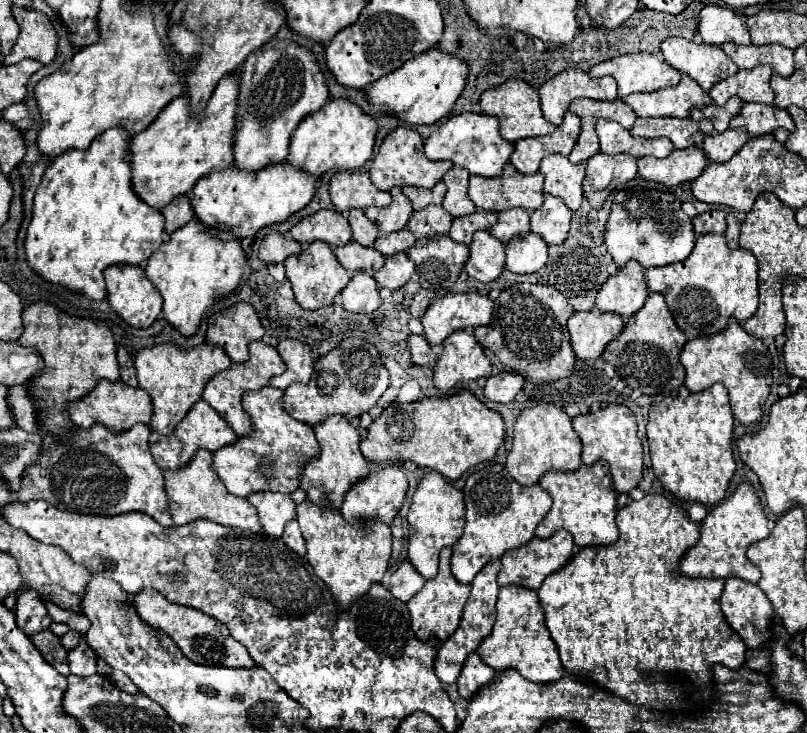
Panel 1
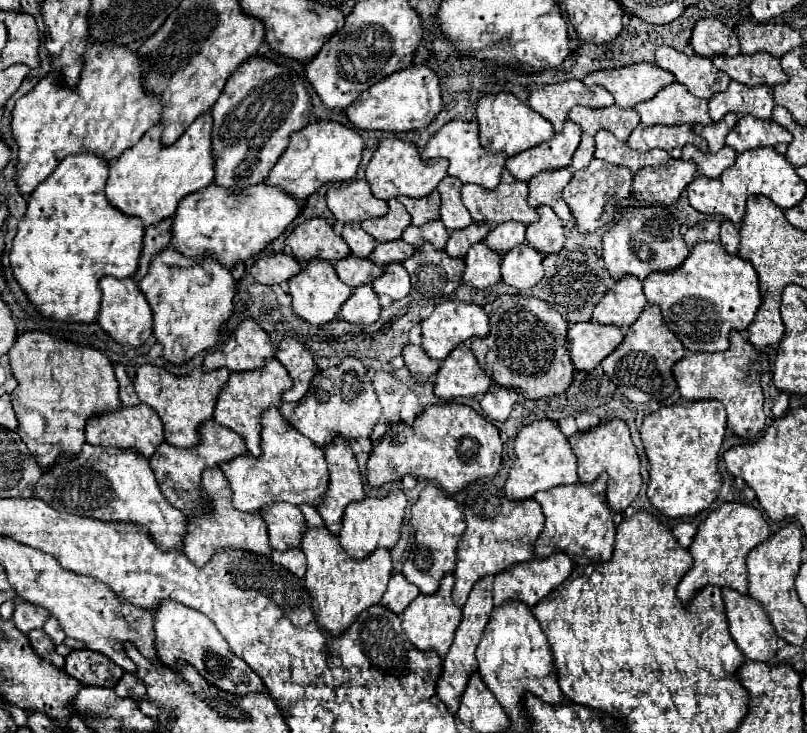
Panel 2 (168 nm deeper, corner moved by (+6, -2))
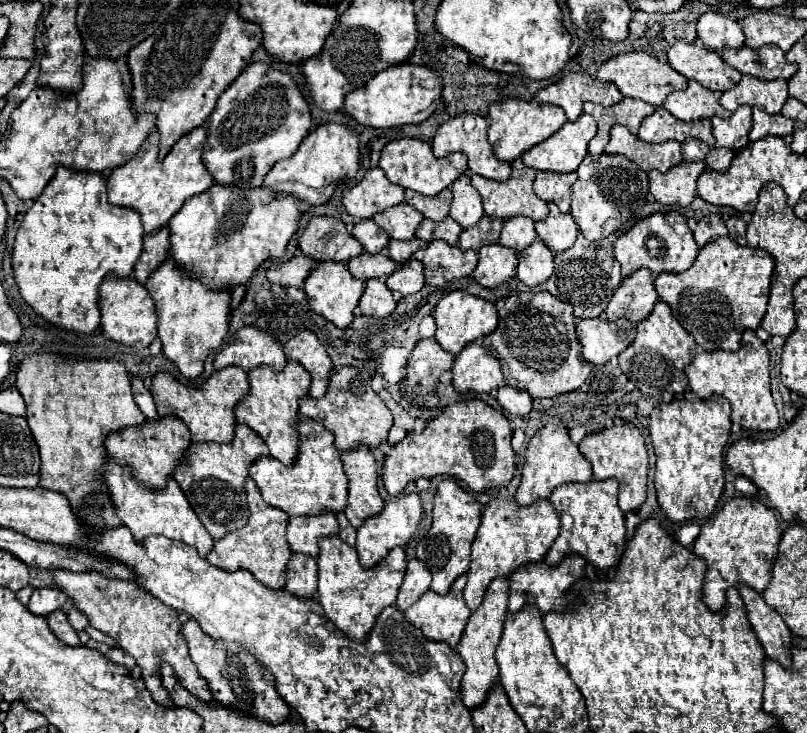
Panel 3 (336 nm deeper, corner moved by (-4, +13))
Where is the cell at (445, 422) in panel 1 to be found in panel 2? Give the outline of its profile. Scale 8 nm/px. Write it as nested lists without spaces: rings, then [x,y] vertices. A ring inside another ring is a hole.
[[[436,404],[426,408],[414,422],[408,426],[404,422],[390,424],[384,438],[374,446],[366,476],[372,488],[380,488],[386,482],[398,482],[406,474],[414,478],[432,480],[448,494],[462,492],[470,482],[496,476],[502,464],[502,440],[498,428],[476,414],[470,406],[464,404]]]

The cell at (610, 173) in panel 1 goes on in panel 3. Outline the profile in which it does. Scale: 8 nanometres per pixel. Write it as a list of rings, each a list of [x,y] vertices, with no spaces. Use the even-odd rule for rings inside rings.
[[[586,155],[578,167],[578,181],[572,185],[570,215],[576,225],[588,237],[588,241],[600,241],[620,229],[626,221],[640,219],[648,201],[648,177],[634,161],[624,155]]]

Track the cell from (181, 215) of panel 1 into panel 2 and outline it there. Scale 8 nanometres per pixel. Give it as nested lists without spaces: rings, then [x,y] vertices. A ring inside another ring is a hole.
[[[162,220],[158,222],[156,226],[148,226],[146,228],[146,234],[144,234],[144,248],[142,248],[142,254],[140,254],[140,266],[138,266],[138,272],[134,276],[136,282],[140,282],[146,272],[148,272],[148,266],[150,266],[150,260],[162,252],[164,248],[170,246],[170,238],[172,238],[172,220]]]

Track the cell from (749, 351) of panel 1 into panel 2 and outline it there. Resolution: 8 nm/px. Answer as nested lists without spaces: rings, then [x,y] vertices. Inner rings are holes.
[[[730,334],[730,348],[714,354],[690,354],[674,364],[674,378],[684,400],[718,400],[728,412],[728,428],[740,438],[756,438],[764,430],[764,396],[760,386],[760,352],[742,336]]]

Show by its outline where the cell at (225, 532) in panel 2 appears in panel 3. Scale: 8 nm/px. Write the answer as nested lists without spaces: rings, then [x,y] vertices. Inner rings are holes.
[[[250,477],[246,479],[246,501],[248,501],[248,511],[250,511],[246,525],[234,533],[226,533],[222,539],[214,539],[214,547],[210,549],[206,559],[212,565],[218,565],[226,571],[248,569],[264,585],[272,589],[280,589],[284,587],[284,565],[288,563],[288,553],[290,553],[290,547],[286,541],[288,515],[264,503],[256,483]]]

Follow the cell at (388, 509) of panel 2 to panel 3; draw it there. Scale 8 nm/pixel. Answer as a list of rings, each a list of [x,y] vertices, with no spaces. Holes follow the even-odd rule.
[[[404,493],[404,495],[390,497],[388,501],[384,501],[384,509],[378,515],[368,517],[358,527],[356,551],[360,555],[360,563],[364,567],[372,567],[380,559],[384,559],[392,547],[406,545],[408,539],[412,537],[412,533],[416,531],[418,523],[420,523],[420,517],[422,517],[422,503],[420,503],[420,495],[418,493]]]

